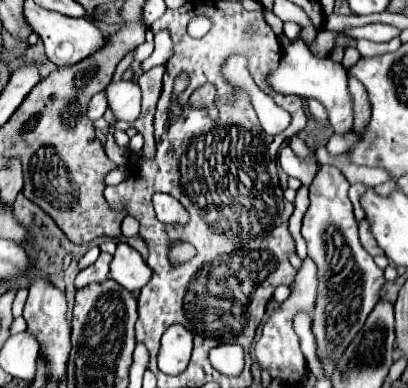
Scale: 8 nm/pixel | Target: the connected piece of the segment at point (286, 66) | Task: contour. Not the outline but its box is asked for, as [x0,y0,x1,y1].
[267,42,353,134]

